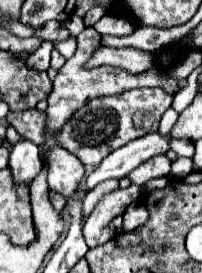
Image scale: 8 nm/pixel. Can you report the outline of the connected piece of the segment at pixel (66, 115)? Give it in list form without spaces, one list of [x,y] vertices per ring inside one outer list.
[[[86,27],[78,37],[78,49],[74,53],[72,59],[66,61],[66,65],[58,71],[56,79],[54,79],[54,89],[48,97],[48,109],[46,109],[46,115],[48,115],[48,121],[46,121],[46,141],[40,145],[42,153],[54,149],[58,145],[56,141],[56,133],[66,125],[66,121],[70,119],[70,115],[74,115],[74,111],[78,111],[80,107],[84,107],[90,99],[94,97],[104,97],[104,95],[116,95],[116,93],[122,93],[122,91],[128,91],[128,89],[136,89],[136,87],[162,87],[164,91],[168,93],[176,93],[180,87],[174,79],[166,77],[166,71],[168,67],[176,65],[180,61],[180,57],[172,57],[164,51],[158,53],[156,57],[156,67],[146,71],[146,73],[140,73],[140,75],[130,75],[122,69],[116,69],[116,67],[98,67],[98,69],[84,69],[84,63],[92,57],[92,53],[100,47],[100,35],[94,27]]]

